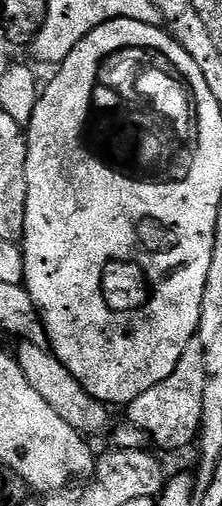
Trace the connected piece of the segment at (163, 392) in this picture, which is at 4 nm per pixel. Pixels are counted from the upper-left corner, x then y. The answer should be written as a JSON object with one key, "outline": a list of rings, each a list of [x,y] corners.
{"outline":[[[197,337],[188,344],[177,368],[161,384],[149,388],[149,392],[141,392],[137,400],[133,400],[125,410],[126,421],[141,428],[152,443],[155,442],[163,450],[183,450],[194,443],[199,436],[201,426],[201,404],[205,400],[205,348]]]}

